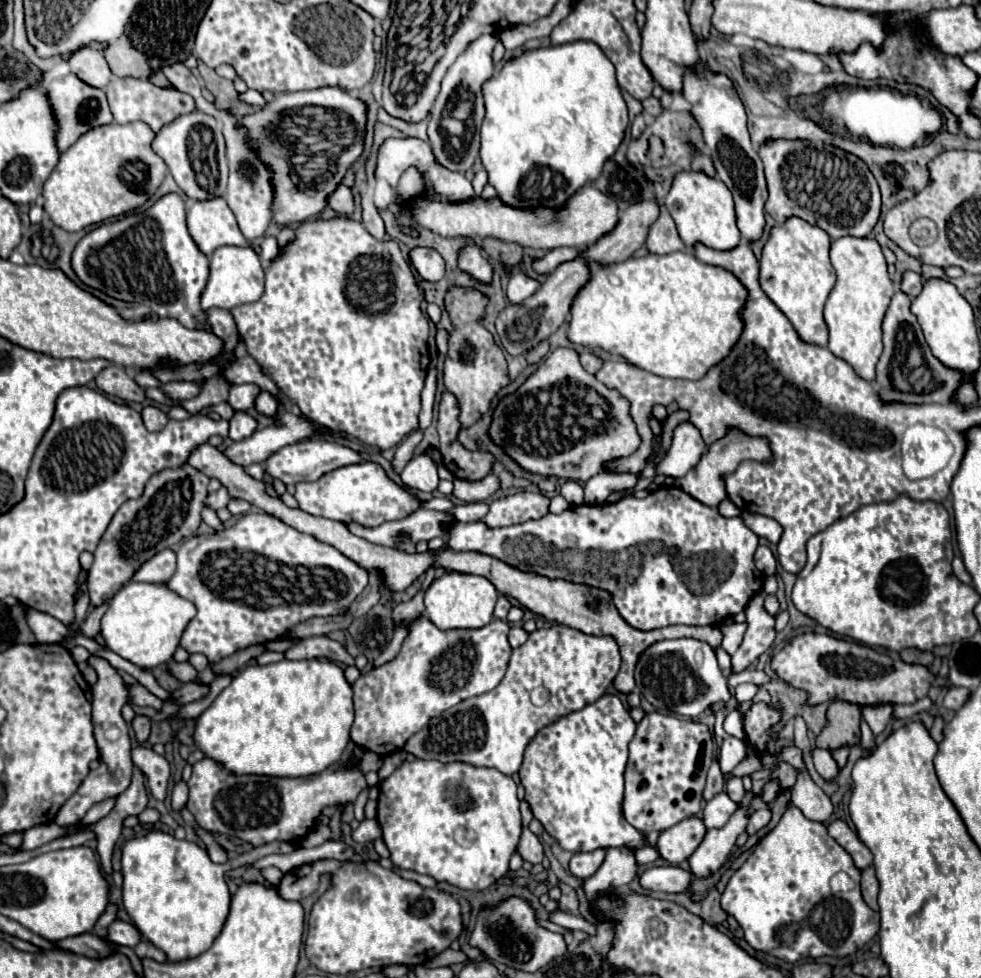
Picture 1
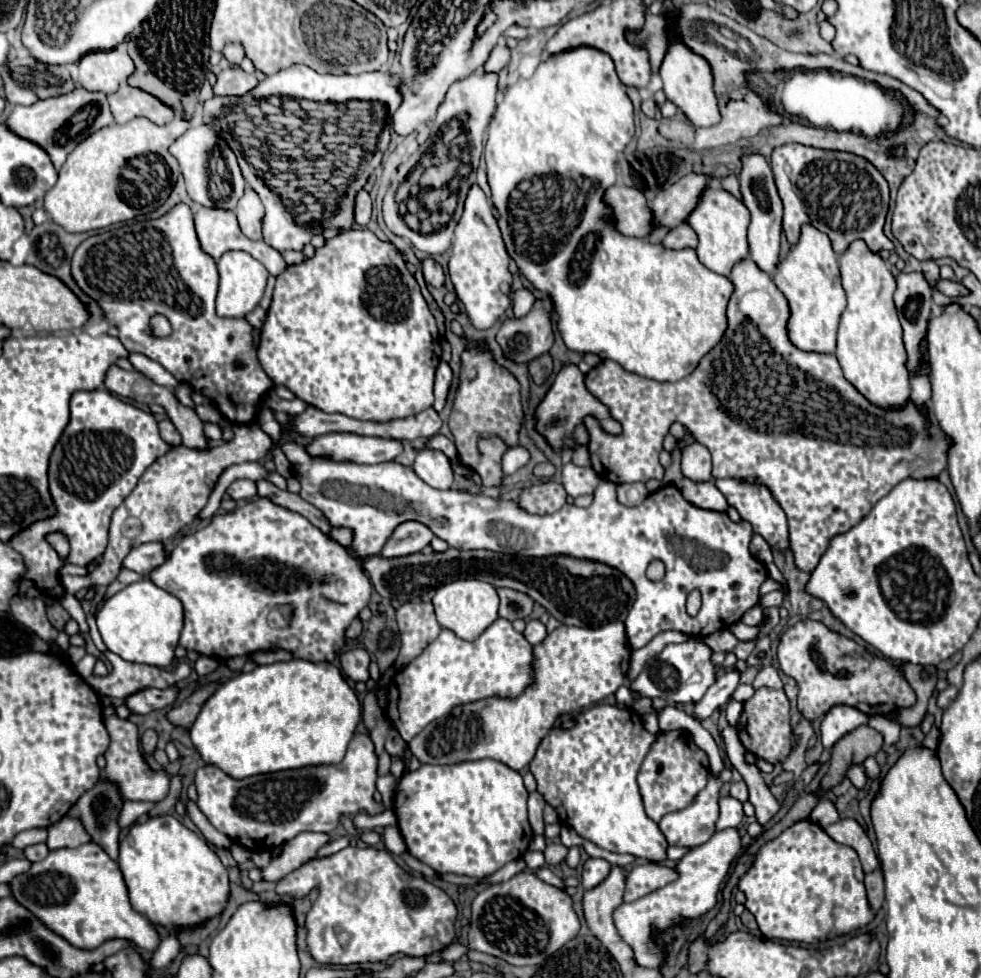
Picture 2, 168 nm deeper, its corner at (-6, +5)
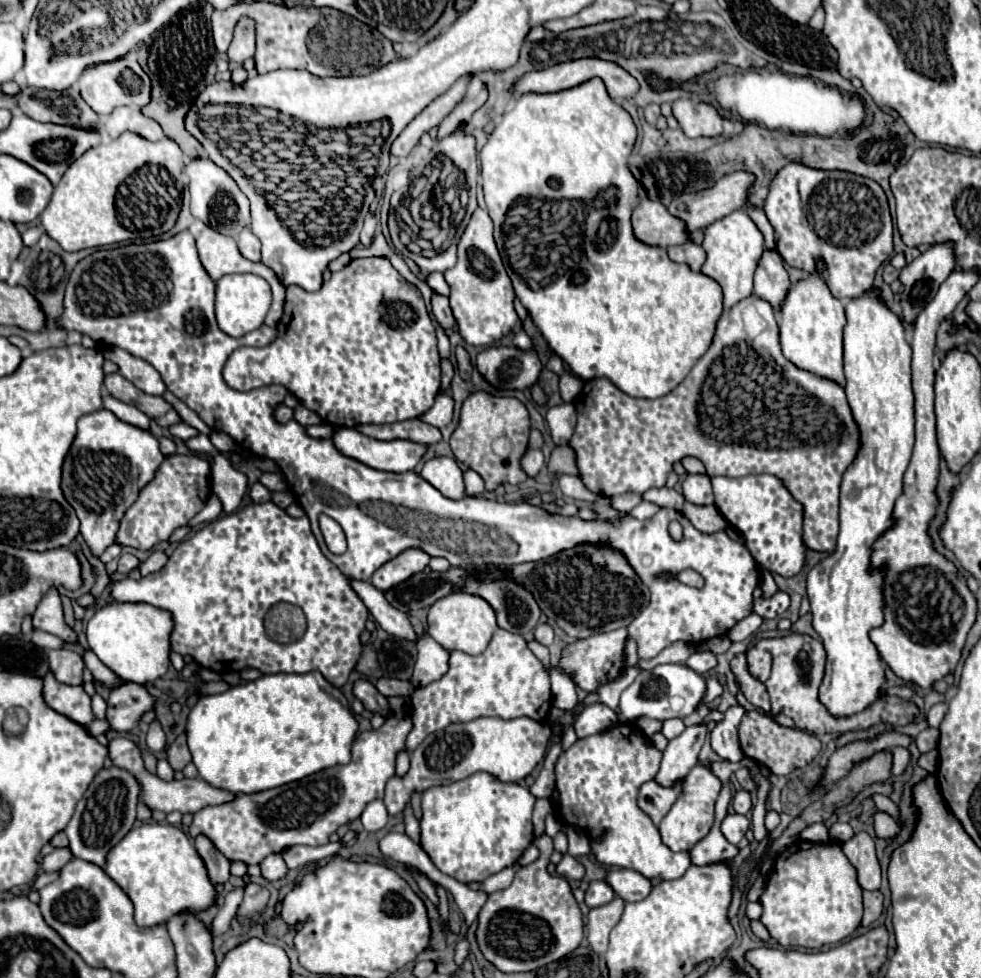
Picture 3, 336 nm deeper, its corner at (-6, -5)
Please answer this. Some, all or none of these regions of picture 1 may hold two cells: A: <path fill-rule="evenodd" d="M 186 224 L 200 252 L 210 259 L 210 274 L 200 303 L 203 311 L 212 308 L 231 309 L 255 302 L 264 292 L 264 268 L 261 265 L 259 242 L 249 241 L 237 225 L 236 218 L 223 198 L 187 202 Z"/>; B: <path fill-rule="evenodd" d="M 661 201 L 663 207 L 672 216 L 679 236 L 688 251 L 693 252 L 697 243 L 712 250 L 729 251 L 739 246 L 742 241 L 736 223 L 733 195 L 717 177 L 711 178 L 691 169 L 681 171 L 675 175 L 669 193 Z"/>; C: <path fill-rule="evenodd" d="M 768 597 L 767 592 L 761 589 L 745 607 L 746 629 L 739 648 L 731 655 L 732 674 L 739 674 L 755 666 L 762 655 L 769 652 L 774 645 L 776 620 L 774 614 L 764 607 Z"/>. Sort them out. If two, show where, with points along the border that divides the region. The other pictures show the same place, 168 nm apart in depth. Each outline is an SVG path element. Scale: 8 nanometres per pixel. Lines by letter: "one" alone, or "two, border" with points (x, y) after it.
A: two, border (257, 255), (248, 246), (222, 245), (209, 257)
B: one
C: one

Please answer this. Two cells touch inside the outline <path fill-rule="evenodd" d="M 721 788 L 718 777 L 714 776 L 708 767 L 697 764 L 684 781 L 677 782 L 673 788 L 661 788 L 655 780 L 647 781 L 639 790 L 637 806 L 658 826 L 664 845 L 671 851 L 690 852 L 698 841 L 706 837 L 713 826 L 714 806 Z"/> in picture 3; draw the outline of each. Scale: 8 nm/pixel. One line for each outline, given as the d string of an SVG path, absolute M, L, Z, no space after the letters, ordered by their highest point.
M702 764L695 765L682 781L681 793L678 794L677 800L671 805L671 809L658 826L663 844L667 845L671 851L690 852L698 841L705 838L713 826L714 806L721 788L721 781L710 772L708 767Z
M655 780L647 781L639 790L637 806L651 818L654 825L659 826L671 805L677 800L681 789L682 782L677 782L673 788L661 788Z

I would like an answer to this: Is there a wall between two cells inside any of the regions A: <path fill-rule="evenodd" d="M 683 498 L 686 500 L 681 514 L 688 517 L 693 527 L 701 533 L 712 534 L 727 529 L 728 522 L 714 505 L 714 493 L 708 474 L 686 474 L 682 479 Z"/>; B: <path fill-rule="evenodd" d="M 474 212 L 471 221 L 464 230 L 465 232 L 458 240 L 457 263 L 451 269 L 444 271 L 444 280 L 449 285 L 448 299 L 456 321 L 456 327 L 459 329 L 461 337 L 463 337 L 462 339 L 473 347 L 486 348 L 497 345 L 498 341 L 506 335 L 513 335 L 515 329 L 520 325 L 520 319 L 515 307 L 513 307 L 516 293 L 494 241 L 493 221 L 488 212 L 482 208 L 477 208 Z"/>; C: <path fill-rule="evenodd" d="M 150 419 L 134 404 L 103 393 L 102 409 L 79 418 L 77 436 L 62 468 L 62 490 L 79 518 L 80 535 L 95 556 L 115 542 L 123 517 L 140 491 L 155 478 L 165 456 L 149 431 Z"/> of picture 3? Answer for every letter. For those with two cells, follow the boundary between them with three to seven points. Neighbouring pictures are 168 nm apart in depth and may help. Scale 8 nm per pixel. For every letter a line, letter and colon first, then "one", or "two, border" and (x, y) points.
A: two, border (686, 502), (700, 505), (713, 504)
B: one
C: two, border (102, 408), (106, 408), (125, 423), (149, 432)

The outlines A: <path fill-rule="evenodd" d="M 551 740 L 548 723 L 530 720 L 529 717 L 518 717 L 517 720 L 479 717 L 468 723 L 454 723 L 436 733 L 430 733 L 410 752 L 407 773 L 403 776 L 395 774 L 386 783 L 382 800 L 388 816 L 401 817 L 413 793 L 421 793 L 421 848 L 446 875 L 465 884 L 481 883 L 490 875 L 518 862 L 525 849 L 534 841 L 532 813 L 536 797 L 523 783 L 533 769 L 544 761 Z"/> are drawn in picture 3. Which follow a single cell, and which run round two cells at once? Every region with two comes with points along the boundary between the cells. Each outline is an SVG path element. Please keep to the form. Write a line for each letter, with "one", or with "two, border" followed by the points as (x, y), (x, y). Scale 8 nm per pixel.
A: two, border (522, 783), (504, 782), (487, 772), (480, 771), (461, 780), (433, 785), (422, 794)

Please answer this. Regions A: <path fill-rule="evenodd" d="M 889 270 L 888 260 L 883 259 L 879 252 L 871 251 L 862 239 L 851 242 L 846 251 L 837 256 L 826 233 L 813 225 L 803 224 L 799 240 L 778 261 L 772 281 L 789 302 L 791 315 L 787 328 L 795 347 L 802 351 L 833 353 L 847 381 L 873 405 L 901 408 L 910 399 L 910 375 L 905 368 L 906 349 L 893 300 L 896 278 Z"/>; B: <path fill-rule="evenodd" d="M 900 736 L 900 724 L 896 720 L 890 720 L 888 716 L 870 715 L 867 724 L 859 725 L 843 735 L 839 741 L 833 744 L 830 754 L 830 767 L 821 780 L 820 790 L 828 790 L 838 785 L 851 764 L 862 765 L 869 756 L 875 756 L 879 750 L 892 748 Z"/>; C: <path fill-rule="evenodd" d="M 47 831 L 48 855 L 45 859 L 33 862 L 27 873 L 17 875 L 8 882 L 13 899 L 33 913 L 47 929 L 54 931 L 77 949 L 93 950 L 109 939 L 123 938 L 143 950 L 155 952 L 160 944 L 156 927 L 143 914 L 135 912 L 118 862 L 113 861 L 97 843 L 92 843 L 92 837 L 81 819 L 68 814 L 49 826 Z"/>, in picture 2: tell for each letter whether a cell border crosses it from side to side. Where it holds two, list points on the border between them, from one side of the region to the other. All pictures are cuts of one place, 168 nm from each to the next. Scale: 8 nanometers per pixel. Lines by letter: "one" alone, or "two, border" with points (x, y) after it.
A: two, border (838, 256), (837, 263), (846, 302), (837, 323), (834, 354)
B: two, border (866, 724), (874, 728), (882, 736), (885, 747)
C: two, border (91, 842), (69, 846), (48, 850)

